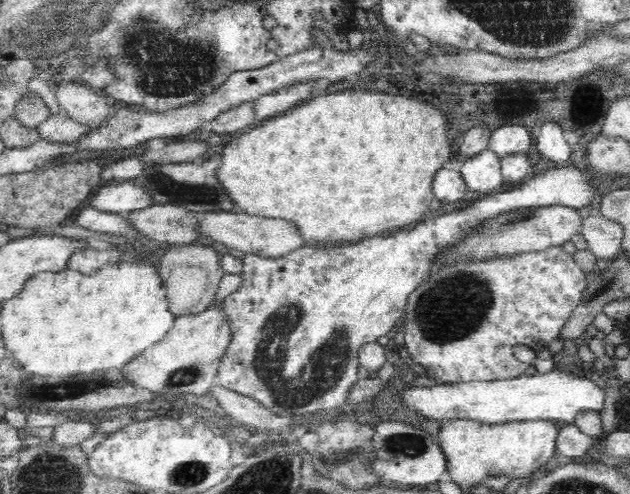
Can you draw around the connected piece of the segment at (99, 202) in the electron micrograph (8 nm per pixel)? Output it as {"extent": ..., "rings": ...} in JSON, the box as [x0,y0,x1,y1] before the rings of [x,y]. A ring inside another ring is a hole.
{"extent":[90,180,155,213],"rings":[[[133,180],[103,186],[91,198],[90,206],[119,213],[143,210],[155,205],[155,198]]]}

